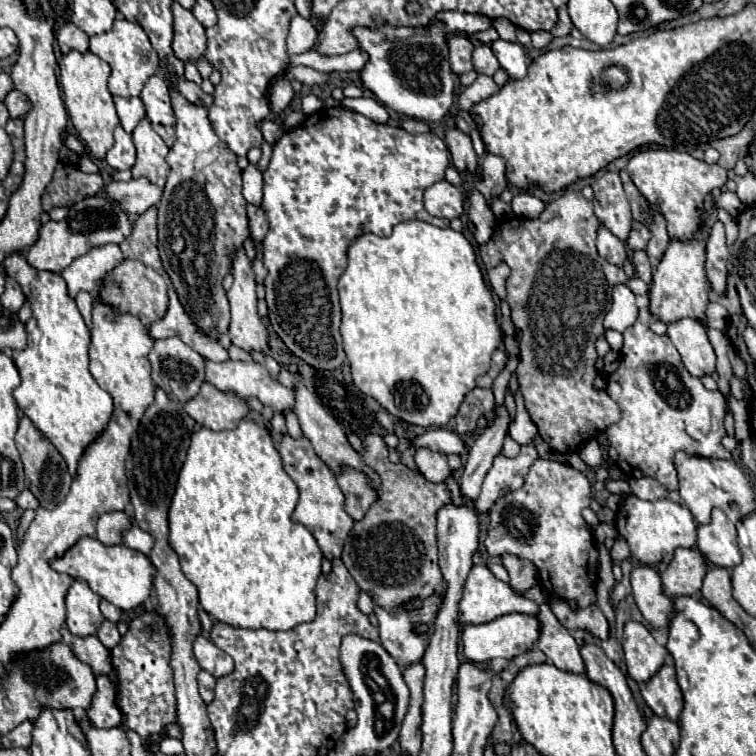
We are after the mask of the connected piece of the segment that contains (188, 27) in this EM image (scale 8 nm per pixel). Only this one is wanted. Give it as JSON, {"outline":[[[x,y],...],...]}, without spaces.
{"outline":[[[172,2],[174,14],[174,54],[182,62],[196,62],[206,52],[206,30],[194,18],[194,14],[182,8],[178,2]]]}

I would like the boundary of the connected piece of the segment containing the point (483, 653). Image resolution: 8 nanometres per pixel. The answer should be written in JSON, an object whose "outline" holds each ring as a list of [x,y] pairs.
{"outline":[[[506,614],[500,616],[492,622],[486,624],[470,624],[462,630],[462,644],[464,644],[464,658],[470,662],[486,662],[492,658],[514,658],[518,654],[524,654],[526,650],[530,650],[536,642],[538,642],[538,634],[540,634],[540,618],[538,616],[530,616],[530,614]]]}

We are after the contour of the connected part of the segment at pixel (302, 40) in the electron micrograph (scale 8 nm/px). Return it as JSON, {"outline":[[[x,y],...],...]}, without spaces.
{"outline":[[[296,14],[290,22],[290,32],[288,32],[288,54],[300,54],[306,52],[314,46],[316,42],[316,28],[312,22],[300,14]]]}

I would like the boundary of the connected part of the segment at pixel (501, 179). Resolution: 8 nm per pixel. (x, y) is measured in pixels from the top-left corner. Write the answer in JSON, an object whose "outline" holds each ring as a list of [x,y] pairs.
{"outline":[[[486,154],[484,162],[482,162],[482,174],[478,178],[474,178],[474,186],[476,190],[488,200],[488,204],[492,200],[496,200],[500,196],[500,192],[508,186],[506,182],[506,174],[504,174],[504,158],[494,156],[494,154]]]}

